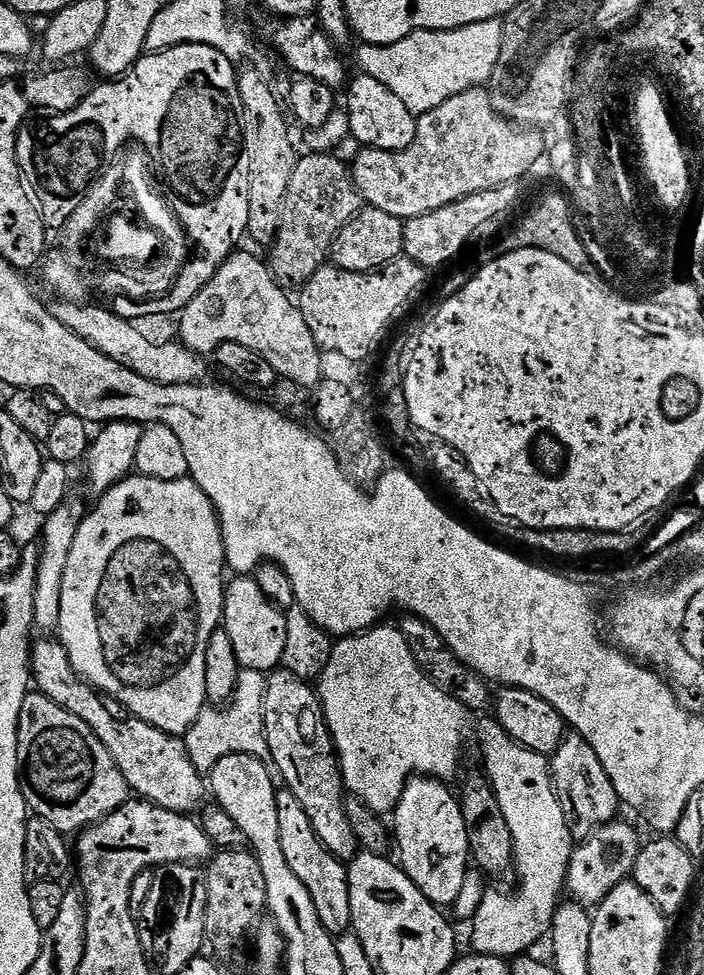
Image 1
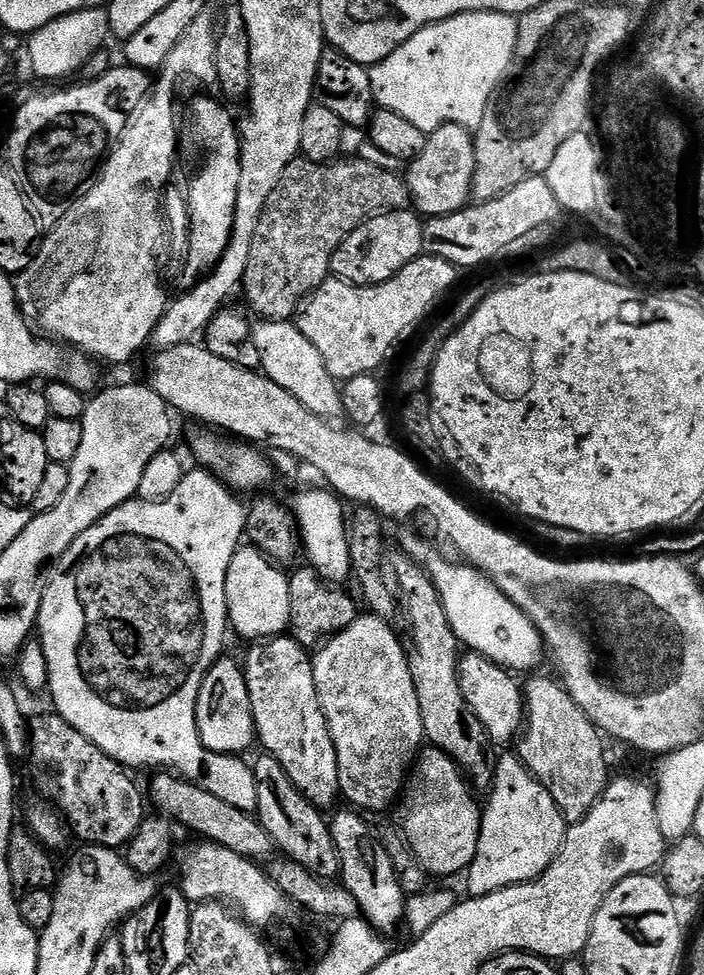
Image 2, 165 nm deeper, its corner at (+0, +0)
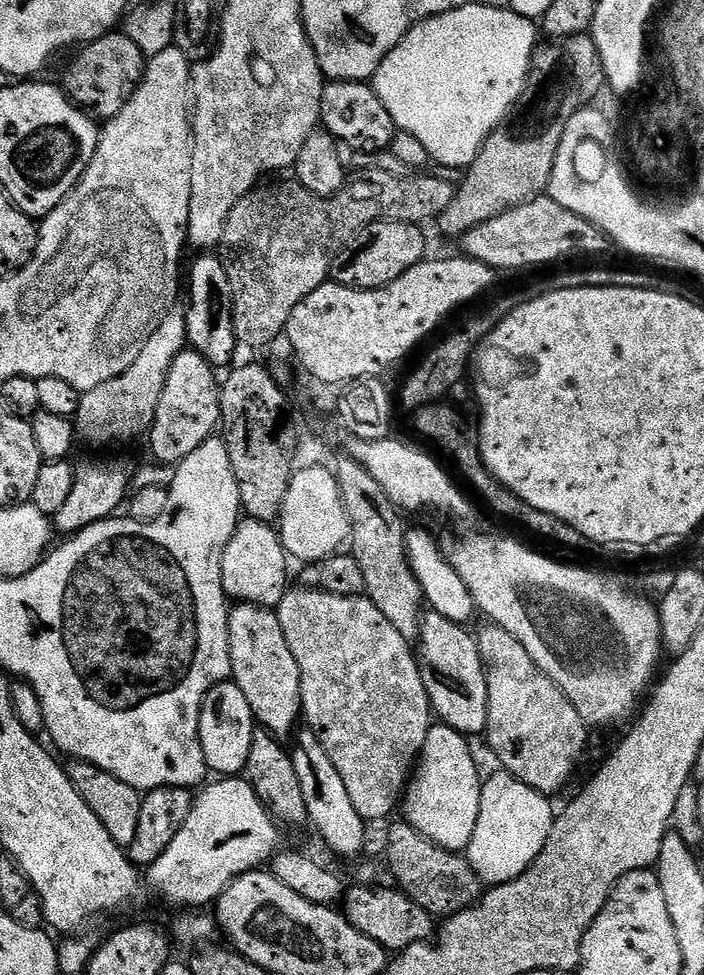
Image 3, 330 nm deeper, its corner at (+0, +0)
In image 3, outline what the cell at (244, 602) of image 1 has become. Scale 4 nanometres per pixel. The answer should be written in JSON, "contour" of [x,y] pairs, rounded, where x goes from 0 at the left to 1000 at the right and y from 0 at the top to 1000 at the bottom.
{"contour":[[[342,532],[315,568],[318,609],[342,619],[364,619],[369,624],[391,626],[412,602],[409,578],[412,571],[403,564],[398,547],[382,534]]]}

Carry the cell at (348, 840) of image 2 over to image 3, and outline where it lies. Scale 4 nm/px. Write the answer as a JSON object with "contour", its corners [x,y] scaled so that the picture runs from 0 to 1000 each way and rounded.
{"contour":[[[435,745],[419,752],[420,767],[413,768],[418,782],[418,794],[423,794],[423,802],[429,805],[429,818],[435,818],[438,845],[449,848],[460,866],[477,878],[506,878],[517,870],[523,862],[518,841],[503,831],[503,823],[497,823],[497,814],[480,794],[474,782],[469,782],[469,773],[457,769],[452,757]]]}

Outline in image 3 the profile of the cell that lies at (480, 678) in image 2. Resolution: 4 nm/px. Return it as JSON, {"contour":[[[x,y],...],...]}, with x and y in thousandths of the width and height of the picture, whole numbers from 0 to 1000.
{"contour":[[[604,627],[597,638],[594,680],[608,719],[624,742],[675,757],[686,756],[693,749],[693,693],[682,678],[676,653],[665,646],[661,641],[646,640],[628,630]]]}

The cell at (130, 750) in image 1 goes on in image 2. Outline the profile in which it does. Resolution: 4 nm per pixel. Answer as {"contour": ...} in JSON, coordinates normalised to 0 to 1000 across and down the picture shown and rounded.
{"contour":[[[227,790],[217,796],[222,797],[216,800],[214,824],[217,821],[227,828],[223,830],[254,848],[257,845],[259,848],[280,853],[284,856],[280,858],[310,868],[321,868],[321,872],[332,872],[332,876],[344,876],[351,882],[375,884],[388,877],[389,867],[384,855],[378,855],[362,836],[327,827],[327,823],[315,823],[315,818],[304,818],[304,814],[287,810],[268,800],[260,800],[243,791]]]}

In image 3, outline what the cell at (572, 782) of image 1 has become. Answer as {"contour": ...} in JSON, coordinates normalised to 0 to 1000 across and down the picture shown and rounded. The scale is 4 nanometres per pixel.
{"contour":[[[697,638],[689,639],[689,644],[683,648],[675,649],[676,661],[682,665],[682,678],[688,681],[688,689],[693,693],[693,749],[690,752],[690,760],[699,766],[699,771],[705,774],[705,779],[712,789],[724,793],[730,798],[736,798],[741,802],[747,802],[747,806],[753,806],[759,810],[764,810],[770,815],[780,818],[788,817],[788,812],[795,812],[813,799],[818,796],[818,791],[824,788],[824,783],[830,779],[830,770],[835,767],[835,754],[838,748],[831,743],[830,737],[821,732],[821,728],[815,728],[815,724],[810,720],[810,716],[804,716],[804,712],[798,712],[795,705],[786,699],[776,691],[770,691],[770,687],[764,687],[764,683],[759,679],[759,675],[753,675],[753,671],[747,671],[747,667],[741,664],[741,658],[736,658],[736,654],[730,654],[730,650],[719,650],[719,646],[713,646]]]}

